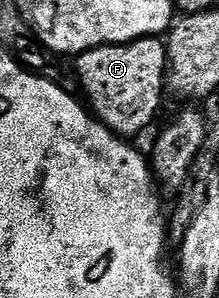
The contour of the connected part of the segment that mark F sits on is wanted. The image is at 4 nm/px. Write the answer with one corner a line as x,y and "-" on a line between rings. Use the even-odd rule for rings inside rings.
143,37
121,45
103,45
79,54
75,58
76,73
80,76
80,85
88,96
87,104
91,112
118,137
132,139
156,117
160,104
166,94
166,70
168,68
168,51
160,37

